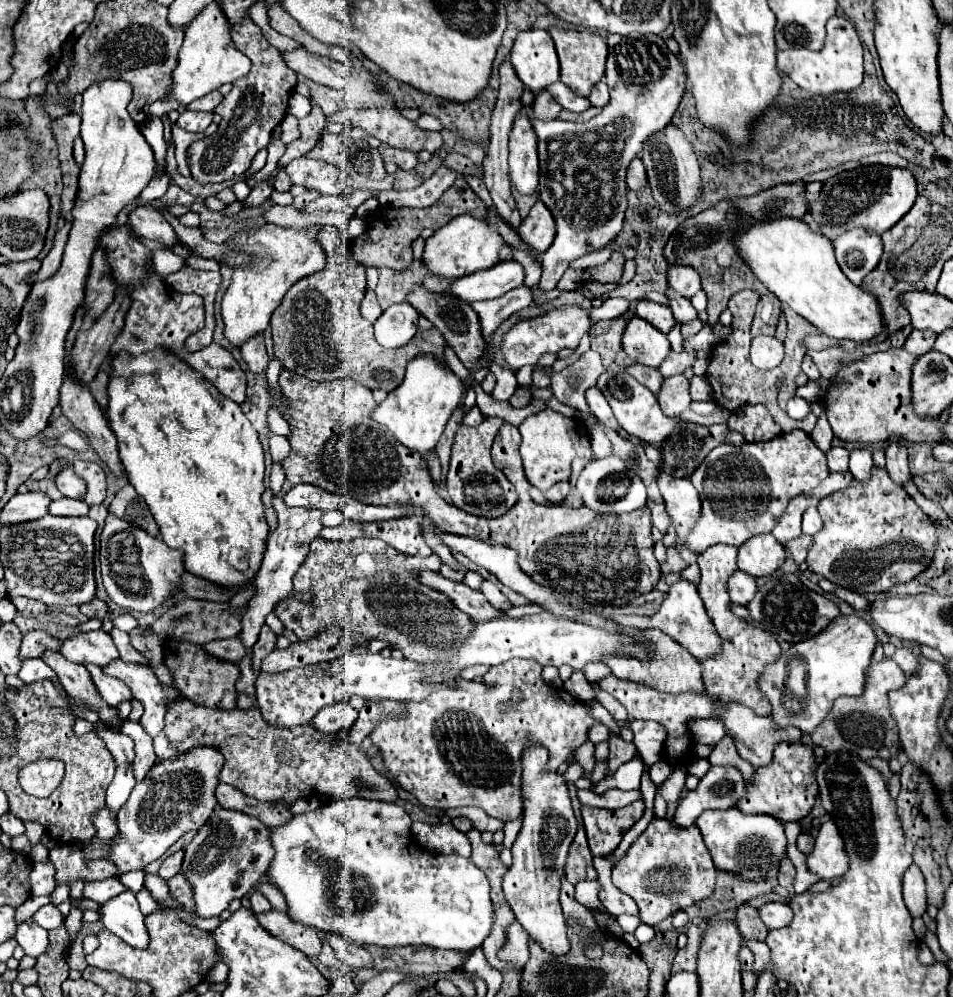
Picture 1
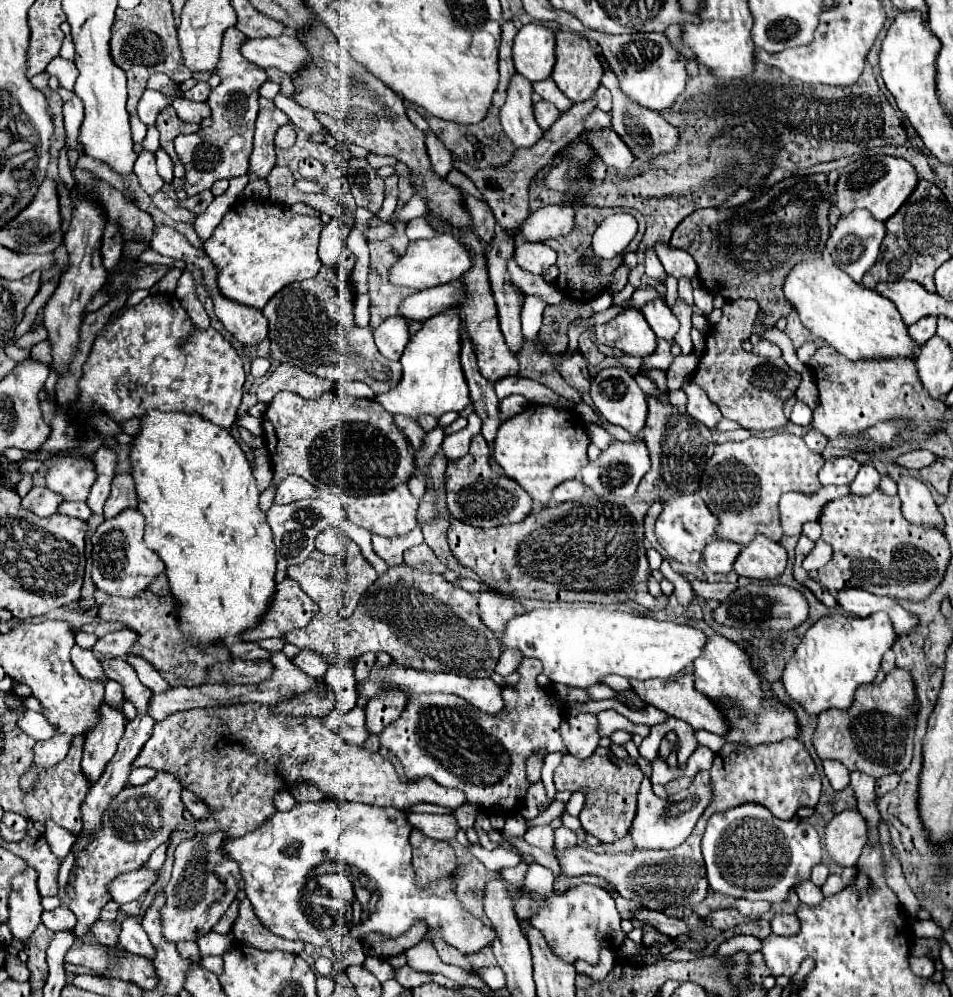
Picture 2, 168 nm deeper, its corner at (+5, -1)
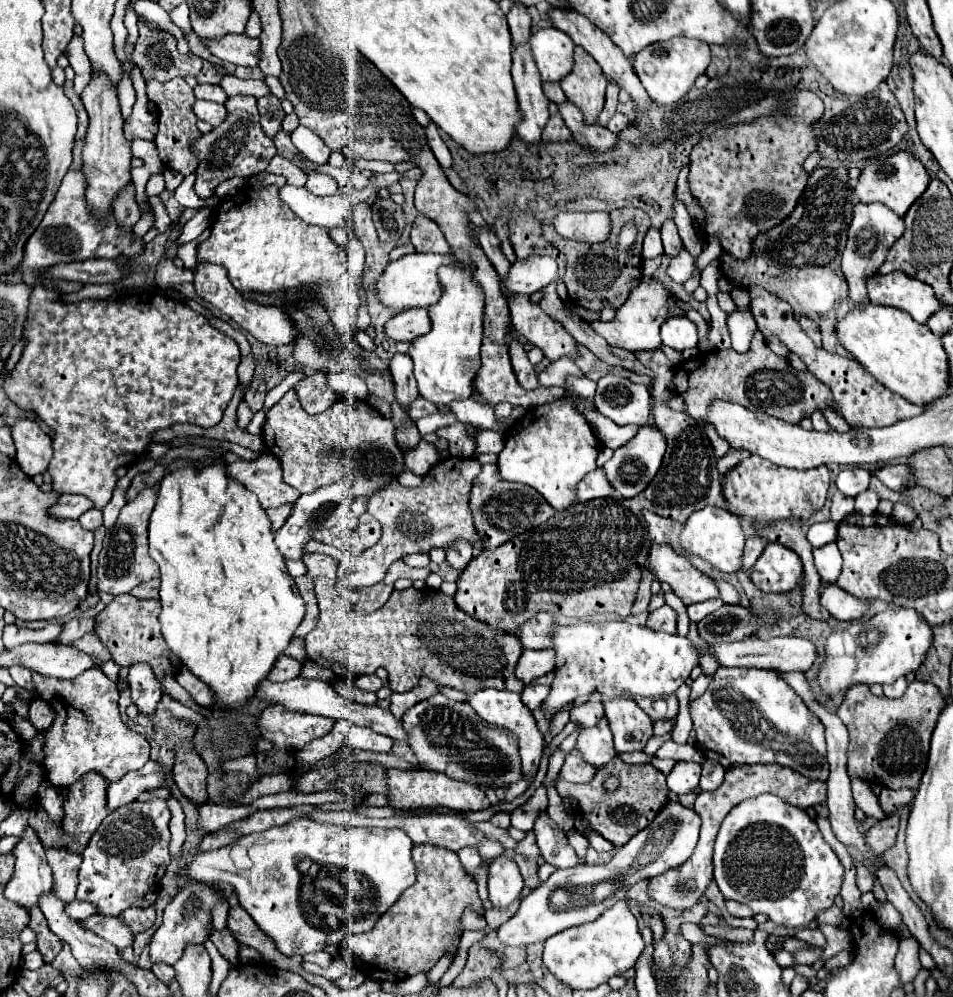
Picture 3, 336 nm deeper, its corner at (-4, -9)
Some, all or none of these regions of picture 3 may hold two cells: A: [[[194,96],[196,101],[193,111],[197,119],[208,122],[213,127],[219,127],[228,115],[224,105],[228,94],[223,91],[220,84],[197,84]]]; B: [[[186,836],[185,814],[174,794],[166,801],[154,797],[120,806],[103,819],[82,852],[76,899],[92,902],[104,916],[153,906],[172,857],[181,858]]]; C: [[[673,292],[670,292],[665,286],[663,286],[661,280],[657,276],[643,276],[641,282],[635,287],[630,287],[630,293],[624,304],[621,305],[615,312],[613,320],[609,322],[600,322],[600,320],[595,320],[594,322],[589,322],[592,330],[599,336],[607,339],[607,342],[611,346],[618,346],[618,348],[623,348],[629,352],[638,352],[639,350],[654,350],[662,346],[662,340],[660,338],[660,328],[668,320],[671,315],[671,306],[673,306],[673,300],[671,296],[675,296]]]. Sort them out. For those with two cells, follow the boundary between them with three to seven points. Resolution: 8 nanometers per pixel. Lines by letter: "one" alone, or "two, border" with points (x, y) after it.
A: two, border (196, 99), (209, 99), (223, 104)
B: two, border (166, 801), (170, 813), (167, 846), (172, 856)
C: one

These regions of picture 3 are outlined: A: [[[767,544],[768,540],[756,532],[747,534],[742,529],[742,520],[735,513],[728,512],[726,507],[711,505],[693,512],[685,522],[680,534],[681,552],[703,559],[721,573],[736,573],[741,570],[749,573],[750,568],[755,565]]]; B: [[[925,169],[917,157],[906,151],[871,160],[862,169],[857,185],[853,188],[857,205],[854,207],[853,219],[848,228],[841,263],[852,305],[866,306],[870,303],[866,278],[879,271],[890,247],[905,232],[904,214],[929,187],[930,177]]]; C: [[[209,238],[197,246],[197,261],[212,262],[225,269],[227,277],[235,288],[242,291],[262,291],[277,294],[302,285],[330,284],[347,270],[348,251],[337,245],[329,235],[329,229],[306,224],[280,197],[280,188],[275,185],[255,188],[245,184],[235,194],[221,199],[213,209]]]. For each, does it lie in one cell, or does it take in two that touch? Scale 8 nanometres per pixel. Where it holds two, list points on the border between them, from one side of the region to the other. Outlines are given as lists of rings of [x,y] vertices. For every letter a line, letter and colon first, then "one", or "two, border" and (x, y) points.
A: two, border (747, 534), (742, 549), (742, 569)
B: two, border (857, 201), (879, 201), (903, 217)
C: one

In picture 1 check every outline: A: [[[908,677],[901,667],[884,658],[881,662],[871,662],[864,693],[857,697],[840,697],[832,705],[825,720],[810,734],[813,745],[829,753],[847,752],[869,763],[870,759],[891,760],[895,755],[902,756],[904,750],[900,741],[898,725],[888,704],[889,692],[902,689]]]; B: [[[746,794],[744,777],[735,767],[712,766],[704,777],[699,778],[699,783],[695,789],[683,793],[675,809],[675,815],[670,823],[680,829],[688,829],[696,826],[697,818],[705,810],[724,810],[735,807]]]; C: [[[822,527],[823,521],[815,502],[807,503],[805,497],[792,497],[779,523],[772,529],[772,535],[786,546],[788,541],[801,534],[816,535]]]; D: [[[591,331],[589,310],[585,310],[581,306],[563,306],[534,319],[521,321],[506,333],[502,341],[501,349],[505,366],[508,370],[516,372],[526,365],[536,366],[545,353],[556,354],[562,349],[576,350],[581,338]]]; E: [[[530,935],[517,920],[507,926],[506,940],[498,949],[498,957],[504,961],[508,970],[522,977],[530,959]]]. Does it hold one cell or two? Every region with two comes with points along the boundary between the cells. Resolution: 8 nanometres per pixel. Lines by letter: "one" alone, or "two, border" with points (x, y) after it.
A: one
B: one
C: two, border (814, 505), (810, 505), (802, 514), (802, 533)
D: one
E: one

